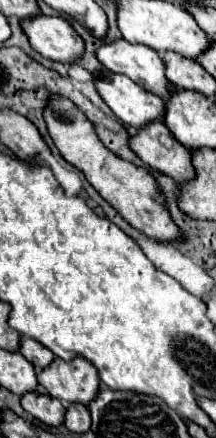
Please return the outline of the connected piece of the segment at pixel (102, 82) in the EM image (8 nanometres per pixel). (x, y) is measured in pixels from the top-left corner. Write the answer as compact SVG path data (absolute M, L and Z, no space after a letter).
M104 74L96 80L96 88L102 100L124 124L144 128L146 124L164 118L164 100L140 88L128 76Z

